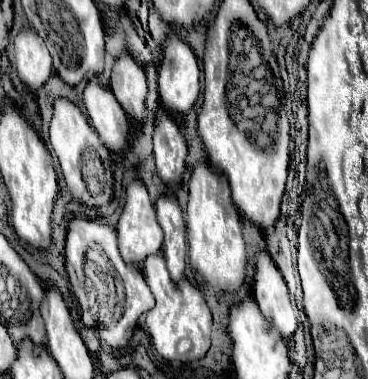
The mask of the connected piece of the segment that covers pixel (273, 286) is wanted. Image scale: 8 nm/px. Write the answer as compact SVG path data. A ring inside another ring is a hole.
M258 253L256 259L254 301L258 303L262 315L282 335L282 339L292 339L298 327L298 319L290 305L286 281L268 253Z

